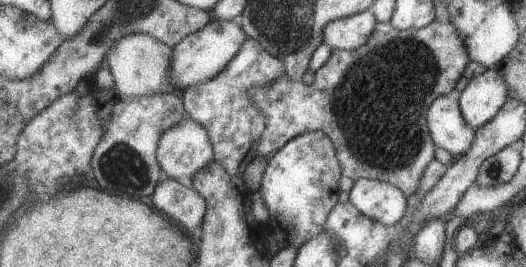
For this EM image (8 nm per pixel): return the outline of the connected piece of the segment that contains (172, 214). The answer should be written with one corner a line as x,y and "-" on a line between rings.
170,176
159,180
151,196
155,208
180,224
191,234
198,226
202,228
208,212
207,200
190,183

